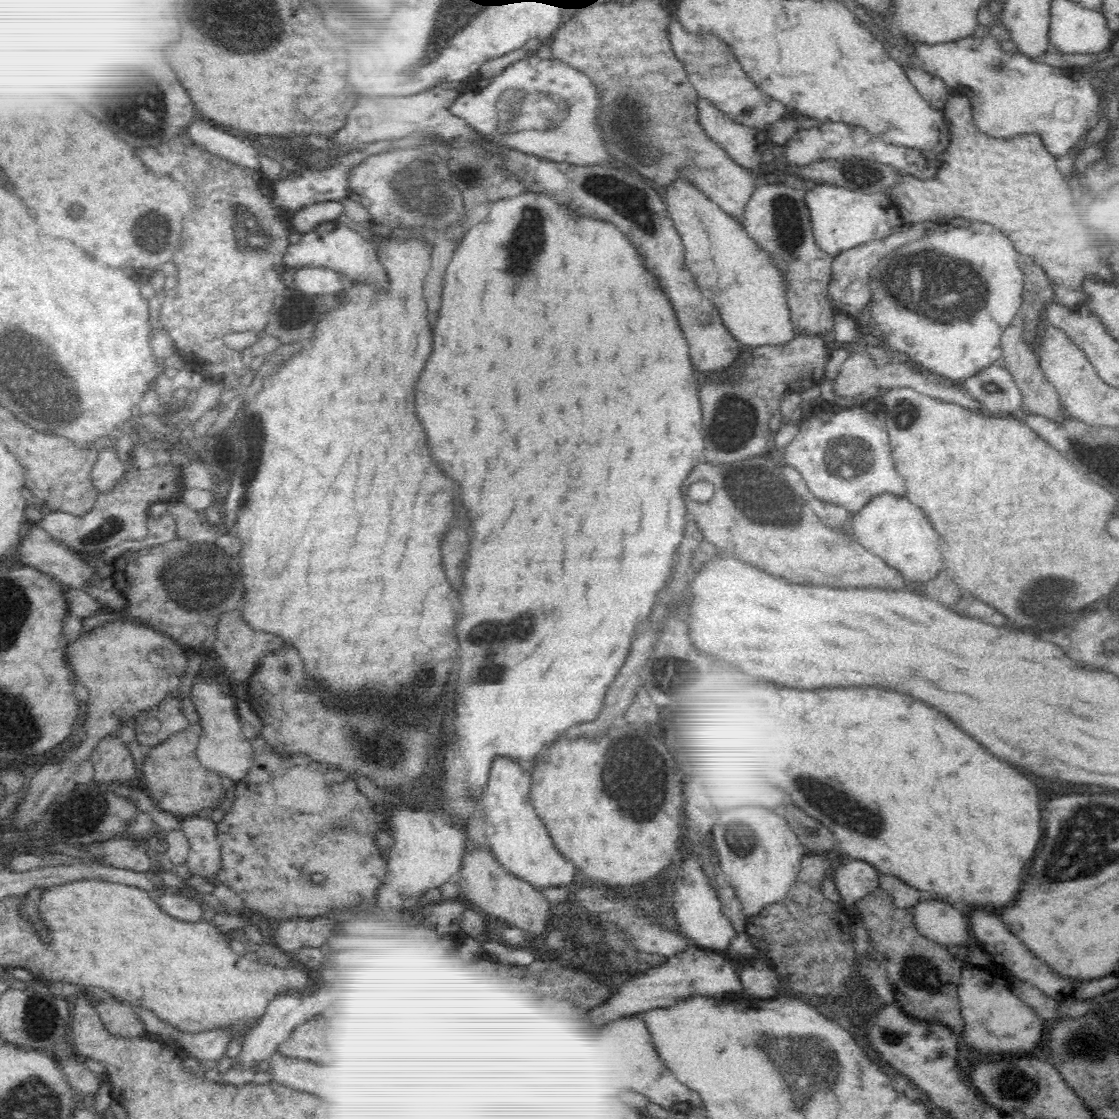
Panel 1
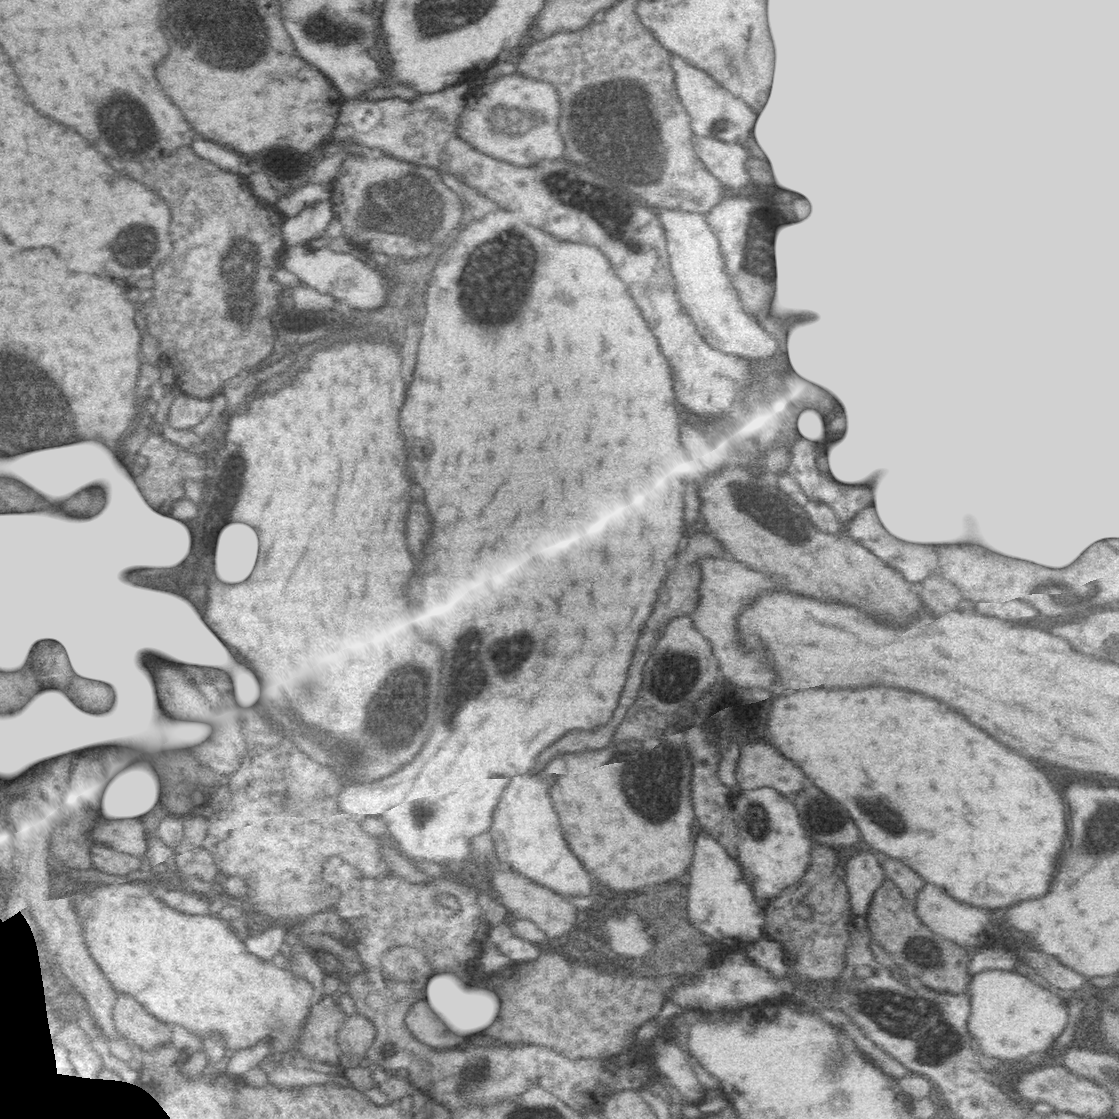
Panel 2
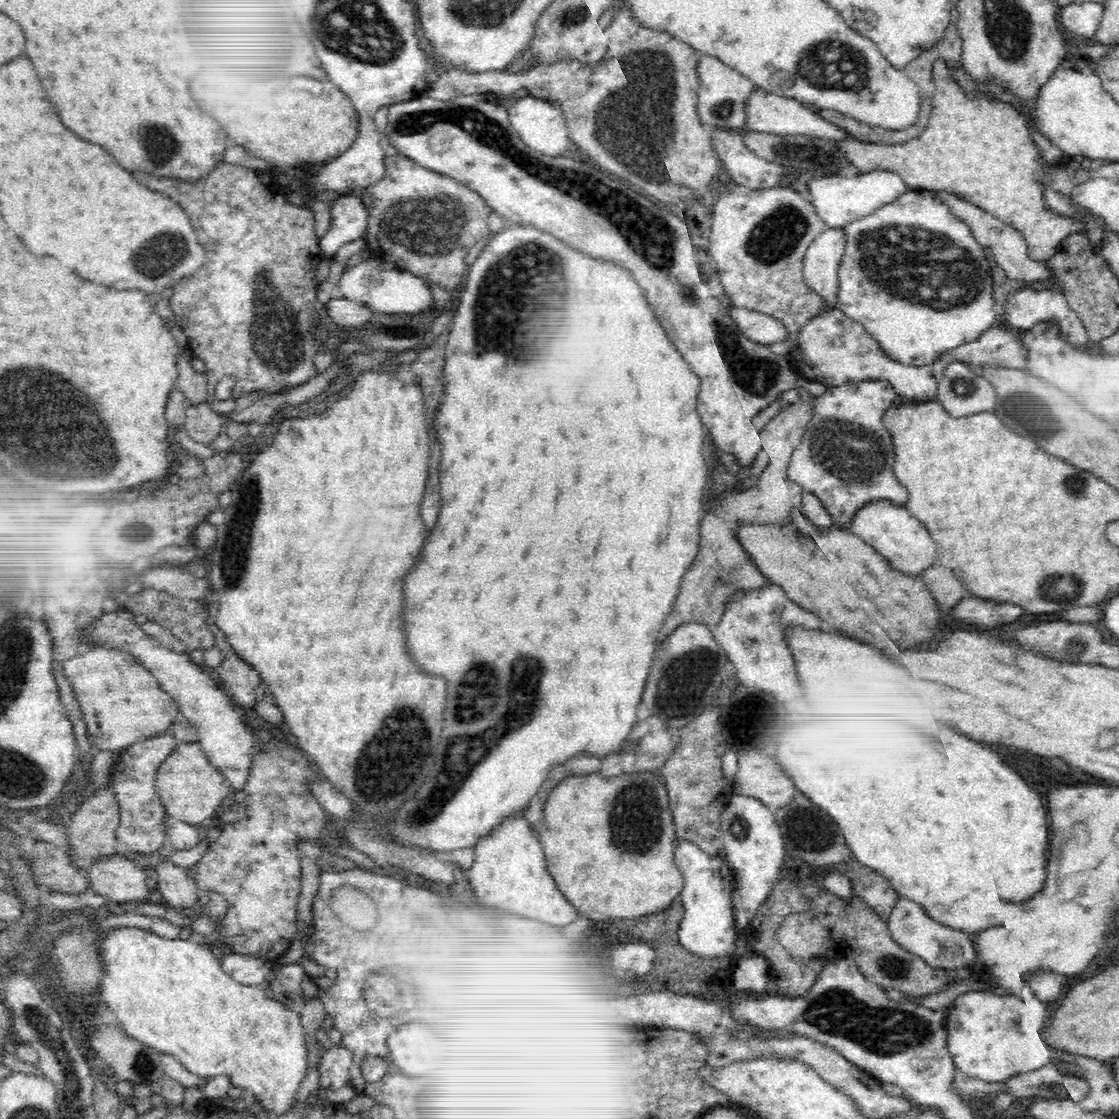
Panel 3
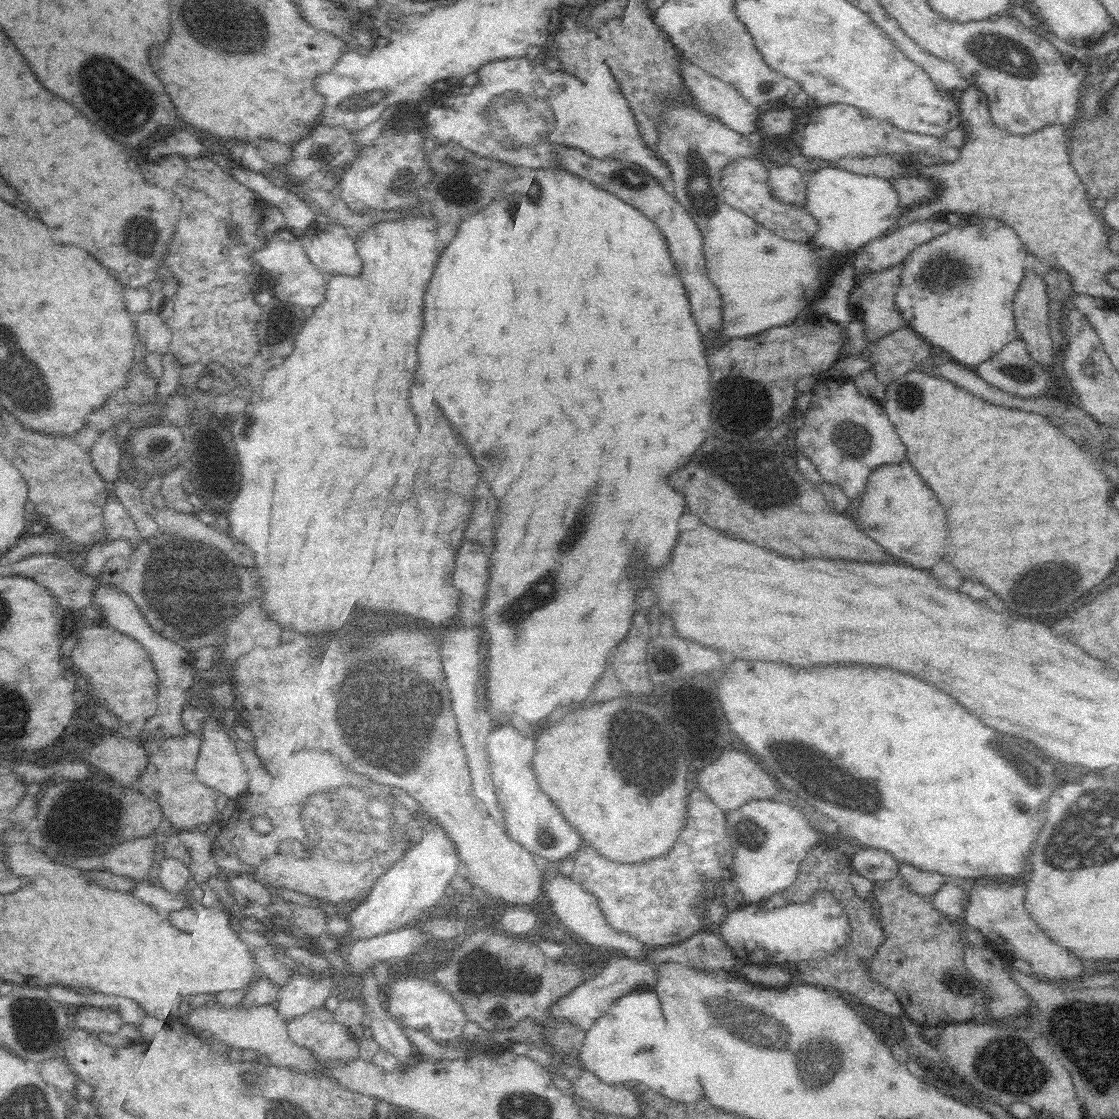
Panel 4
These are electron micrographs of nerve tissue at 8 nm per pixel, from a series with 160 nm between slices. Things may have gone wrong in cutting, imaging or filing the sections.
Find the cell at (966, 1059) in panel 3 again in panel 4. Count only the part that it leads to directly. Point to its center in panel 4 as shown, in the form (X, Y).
(1005, 1000)

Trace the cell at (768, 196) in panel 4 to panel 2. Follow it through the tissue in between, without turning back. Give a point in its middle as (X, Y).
(620, 115)

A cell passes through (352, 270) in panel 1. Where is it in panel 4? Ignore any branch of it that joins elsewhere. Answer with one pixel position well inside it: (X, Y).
(330, 248)

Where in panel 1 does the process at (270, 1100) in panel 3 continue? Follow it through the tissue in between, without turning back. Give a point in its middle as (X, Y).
(109, 935)

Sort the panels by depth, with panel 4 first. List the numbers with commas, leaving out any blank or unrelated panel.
4, 1, 2, 3

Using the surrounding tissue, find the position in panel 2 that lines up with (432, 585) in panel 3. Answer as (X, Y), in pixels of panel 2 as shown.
(408, 581)

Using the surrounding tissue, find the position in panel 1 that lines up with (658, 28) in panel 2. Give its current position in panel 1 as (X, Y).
(677, 20)

